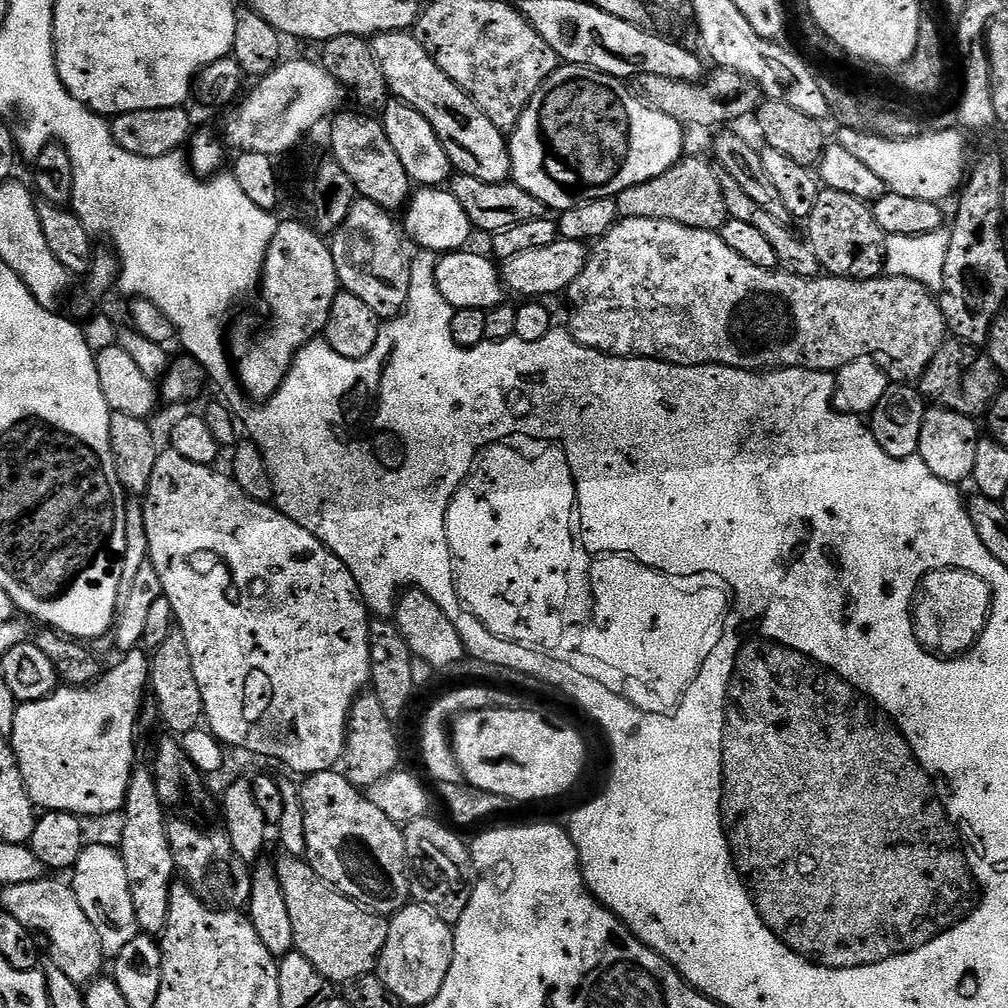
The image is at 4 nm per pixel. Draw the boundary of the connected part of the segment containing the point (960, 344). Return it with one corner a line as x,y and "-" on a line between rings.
949,339
934,354
930,366
920,375
918,387
925,401
937,408
954,410
963,416
980,418
987,413
996,395
1002,391
1002,377
994,366
987,351
975,344
966,344
962,340

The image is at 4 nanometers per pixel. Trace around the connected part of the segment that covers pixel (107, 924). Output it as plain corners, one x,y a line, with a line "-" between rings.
89,843
71,876
72,893
78,898
78,906
86,910
86,918
90,918
94,930
98,930
98,942
102,942
105,957
116,957
138,934
134,902
130,902
130,882
126,882
126,866
119,851
104,844

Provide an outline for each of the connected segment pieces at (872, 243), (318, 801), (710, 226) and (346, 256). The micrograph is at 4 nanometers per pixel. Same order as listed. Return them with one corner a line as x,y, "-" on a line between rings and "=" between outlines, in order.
824,188
818,194
818,202
814,202
814,210
810,210
806,227
808,227
806,239
811,244
821,269
827,275
846,278
847,280
875,280
877,276
884,272
886,234
878,226
871,207
865,201
833,188
=
339,771
314,772
305,780
308,781
302,784
300,788
300,801
304,807
304,818
306,820
306,859
309,866
314,869
323,880
335,886
343,896
347,896
348,899
352,900
355,904
361,904
370,912
377,913
385,918
391,918
395,916
397,912
401,912
403,908
407,908
412,895
412,882
408,866
408,855
406,854
406,846
404,845
404,833
401,825
395,824
382,810
370,803
367,795
365,795
361,789
355,788
355,786
348,781
348,777
=
691,154
685,155
670,170
666,170
666,174
622,190
619,196
615,197
619,215
626,220
654,218
678,222
682,226
707,232
720,232
730,217
726,210
726,198
722,198
721,173
714,167
713,161
708,160
=
357,198
346,220
330,236
330,247
340,287
362,298
381,318
401,315
407,309
410,294
412,256
404,249
406,236
401,225
392,221
393,213
372,200

